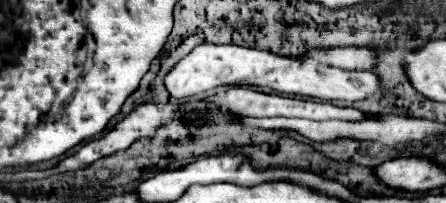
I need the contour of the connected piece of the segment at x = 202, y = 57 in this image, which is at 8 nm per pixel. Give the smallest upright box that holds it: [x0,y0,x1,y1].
[166,44,380,100]

